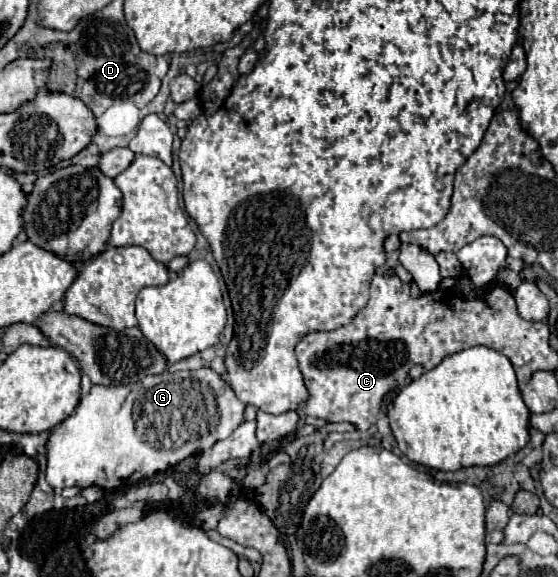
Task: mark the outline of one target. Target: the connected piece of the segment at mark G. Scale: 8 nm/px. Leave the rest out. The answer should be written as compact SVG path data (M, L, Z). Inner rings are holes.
M201 369L201 371L167 371L165 375L151 375L151 377L145 377L141 383L137 385L125 385L125 387L101 387L101 385L93 385L91 393L87 397L81 397L79 405L75 407L73 415L69 419L65 419L63 423L59 423L57 427L51 429L51 435L47 439L47 483L55 489L55 491L61 491L63 487L79 487L79 489L87 489L87 487L103 487L103 489L123 489L127 487L129 479L133 477L135 473L135 483L145 479L145 477L151 477L155 475L157 471L165 471L167 467L187 459L189 455L195 455L195 453L201 453L205 449L209 449L215 441L219 439L227 439L243 421L243 409L245 409L245 403L241 403L235 395L233 395L233 389L223 381L219 379L219 375L211 369Z

